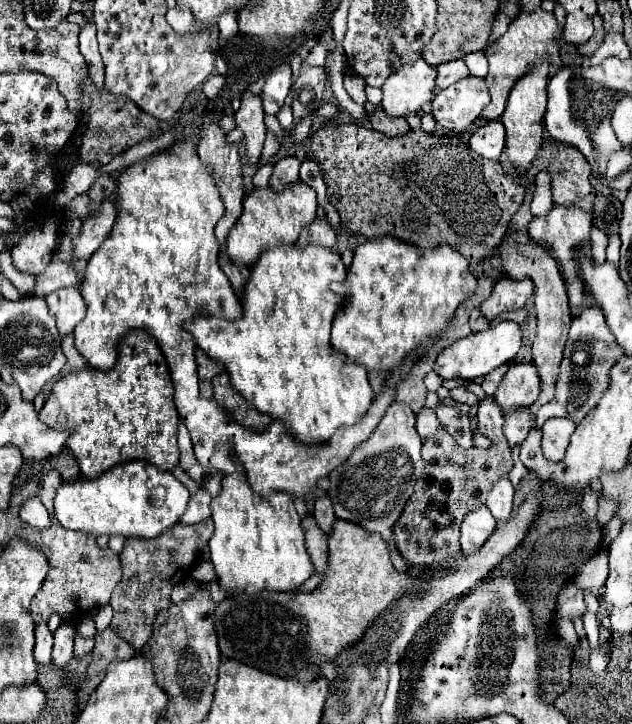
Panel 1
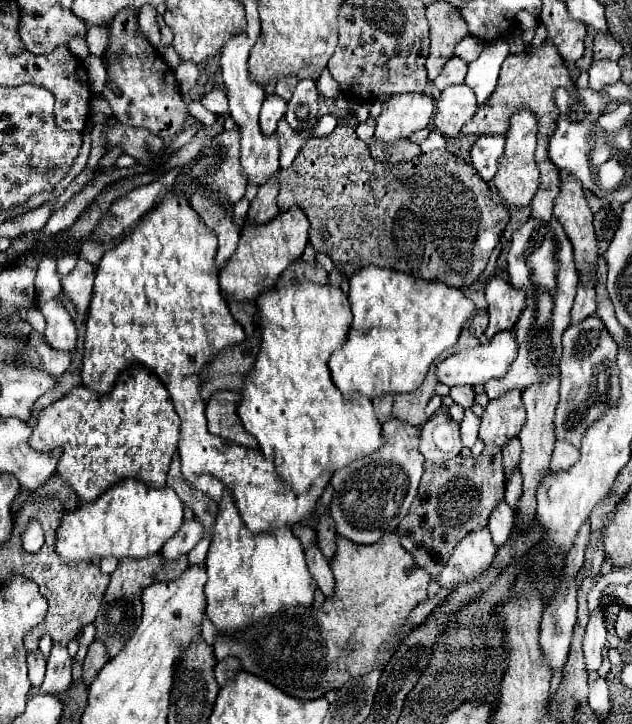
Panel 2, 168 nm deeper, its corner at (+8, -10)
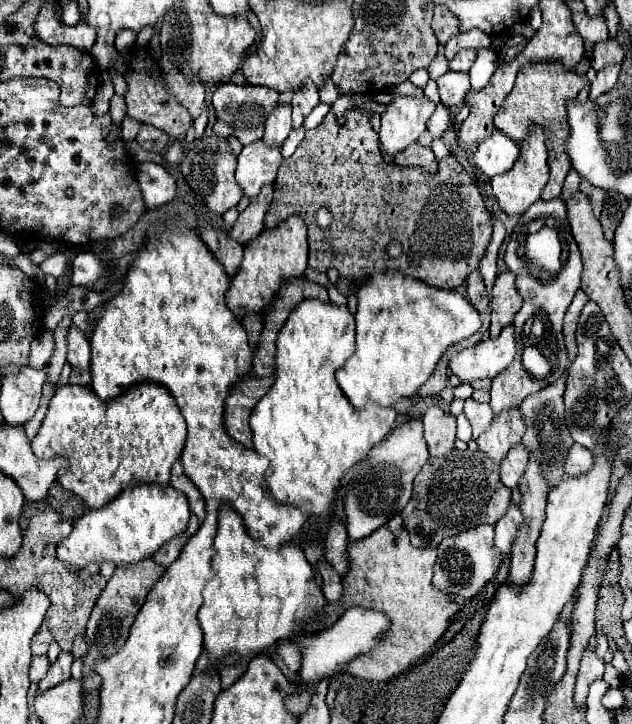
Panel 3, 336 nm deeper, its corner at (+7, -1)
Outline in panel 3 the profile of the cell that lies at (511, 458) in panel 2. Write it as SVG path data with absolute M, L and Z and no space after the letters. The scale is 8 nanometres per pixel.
M518 443L516 447L510 449L510 453L506 455L506 459L500 465L500 481L508 489L514 489L526 469L526 463L528 463L528 449L524 443Z

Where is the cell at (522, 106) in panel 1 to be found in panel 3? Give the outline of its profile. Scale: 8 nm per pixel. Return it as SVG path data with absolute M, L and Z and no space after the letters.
M536 125L530 127L528 137L520 143L520 157L516 159L514 167L502 175L490 179L498 205L508 215L522 215L534 201L540 199L542 187L548 183L548 163L546 163L546 147L544 147L544 133Z

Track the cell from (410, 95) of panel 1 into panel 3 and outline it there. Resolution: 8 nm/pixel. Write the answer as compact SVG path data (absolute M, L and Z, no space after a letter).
M398 95L382 113L382 127L378 131L380 143L388 155L396 155L414 143L426 129L426 121L432 117L436 105L424 97Z

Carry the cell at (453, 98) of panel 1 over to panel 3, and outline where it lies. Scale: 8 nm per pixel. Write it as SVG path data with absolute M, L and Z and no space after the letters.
M448 71L436 83L438 83L438 91L440 91L440 101L446 107L460 105L470 91L470 81L468 81L466 73Z

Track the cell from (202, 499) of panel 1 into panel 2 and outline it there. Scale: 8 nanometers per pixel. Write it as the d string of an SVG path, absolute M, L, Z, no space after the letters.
M197 520L185 522L181 526L181 530L163 546L163 550L161 550L163 560L171 562L171 560L177 560L183 554L189 554L189 550L201 540L201 536L203 536L201 522L197 522Z

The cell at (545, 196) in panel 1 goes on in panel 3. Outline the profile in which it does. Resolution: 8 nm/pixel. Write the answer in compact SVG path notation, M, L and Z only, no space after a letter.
M540 61L540 63L526 63L516 77L514 89L504 99L500 111L494 117L494 127L506 133L515 143L520 144L528 135L530 125L538 125L544 129L546 137L546 149L548 149L548 167L550 167L550 181L546 183L542 191L542 199L550 201L554 197L560 197L564 179L568 175L570 159L566 159L566 153L562 151L562 143L566 135L570 133L570 127L566 123L566 101L576 97L582 87L588 85L588 79L584 75L578 75L576 71L570 71L562 67L562 63L556 61Z

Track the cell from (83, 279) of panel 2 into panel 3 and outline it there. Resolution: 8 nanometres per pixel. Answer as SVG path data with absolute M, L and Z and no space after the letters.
M82 251L72 261L72 285L92 289L104 275L104 263L90 251Z

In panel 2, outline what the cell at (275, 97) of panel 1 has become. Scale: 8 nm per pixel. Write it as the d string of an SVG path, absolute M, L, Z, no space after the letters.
M277 94L265 98L263 102L263 108L261 108L261 114L259 114L259 124L261 124L261 132L263 134L275 134L277 130L277 124L279 120L283 118L287 110L287 102L283 98L279 98Z

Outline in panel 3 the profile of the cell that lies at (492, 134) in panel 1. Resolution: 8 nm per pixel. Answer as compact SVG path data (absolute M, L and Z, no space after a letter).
M494 129L482 143L478 143L474 163L484 175L494 177L508 171L518 159L518 153L518 145L502 131Z

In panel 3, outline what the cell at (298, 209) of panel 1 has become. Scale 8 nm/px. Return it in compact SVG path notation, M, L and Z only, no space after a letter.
M292 215L278 227L264 229L256 239L244 245L244 259L236 275L230 277L230 287L226 291L226 303L238 319L264 309L264 305L272 299L282 279L304 275L304 269L308 265L306 233L308 233L306 223L298 215Z

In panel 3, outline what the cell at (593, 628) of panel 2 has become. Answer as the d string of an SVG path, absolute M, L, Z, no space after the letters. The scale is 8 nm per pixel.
M586 649L580 661L580 671L578 671L578 681L576 681L576 695L574 701L584 707L586 705L586 695L588 695L588 685L594 679L600 679L604 673L604 661L596 655L594 649Z

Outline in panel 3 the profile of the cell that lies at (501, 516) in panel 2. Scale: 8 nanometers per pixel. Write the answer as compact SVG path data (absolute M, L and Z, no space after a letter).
M510 503L504 517L496 523L496 535L494 535L494 543L504 555L510 555L510 547L520 525L522 525L522 513L514 503Z

